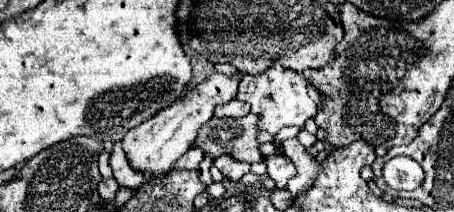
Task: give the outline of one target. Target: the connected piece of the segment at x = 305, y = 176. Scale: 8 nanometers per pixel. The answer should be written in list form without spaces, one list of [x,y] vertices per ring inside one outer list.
[[[291,138],[291,140],[285,140],[283,142],[283,152],[293,160],[295,168],[297,168],[297,176],[289,180],[287,184],[287,190],[297,196],[301,192],[307,192],[311,188],[311,184],[315,182],[313,178],[317,178],[319,174],[319,168],[321,168],[321,162],[311,156],[297,138]]]

